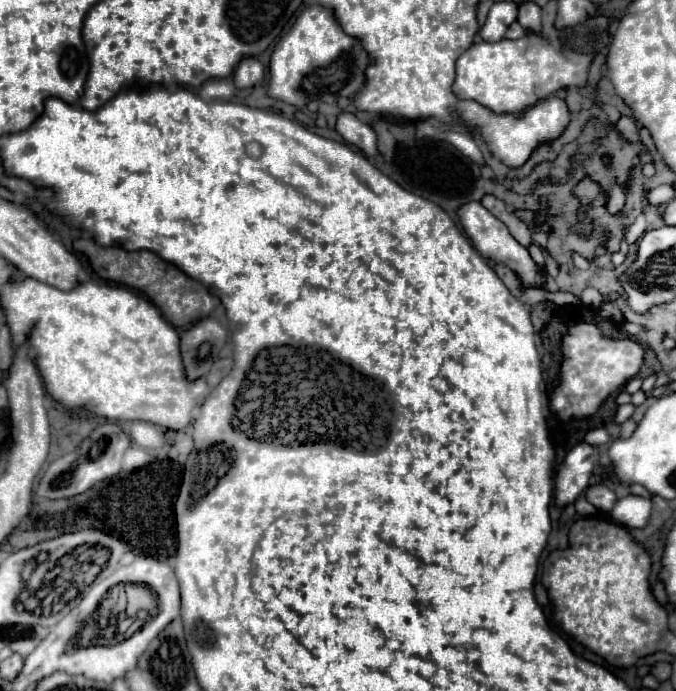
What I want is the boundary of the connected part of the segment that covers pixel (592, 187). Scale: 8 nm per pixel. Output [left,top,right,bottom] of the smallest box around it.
[575,179,605,205]

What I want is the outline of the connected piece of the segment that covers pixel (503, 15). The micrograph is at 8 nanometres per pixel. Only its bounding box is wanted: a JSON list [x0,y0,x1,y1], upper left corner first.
[479,1,517,41]

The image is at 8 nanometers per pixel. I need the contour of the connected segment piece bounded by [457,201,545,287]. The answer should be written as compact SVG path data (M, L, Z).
M471 201L471 203L463 205L463 207L457 211L457 215L461 217L461 225L463 225L465 233L469 235L469 239L473 241L475 249L477 249L487 261L501 263L501 265L509 267L509 269L517 275L517 279L519 279L519 283L521 283L523 287L541 287L541 285L545 283L545 273L543 273L543 271L537 267L537 263L531 259L529 251L527 251L523 245L519 245L519 243L515 241L515 237L509 233L509 229L505 227L505 223L501 223L497 217L493 217L481 203Z

